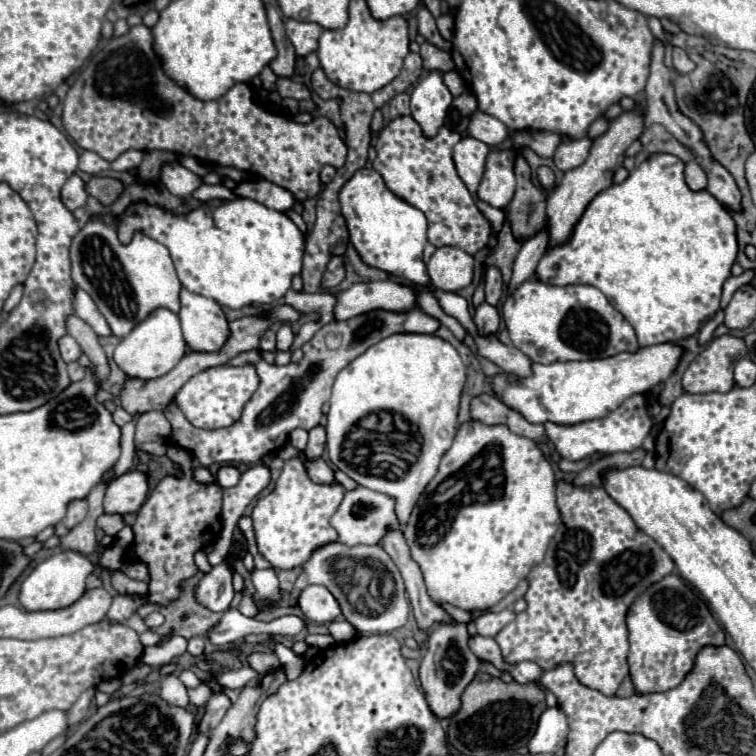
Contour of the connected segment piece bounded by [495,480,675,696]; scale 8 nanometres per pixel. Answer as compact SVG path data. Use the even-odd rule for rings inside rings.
M559 480L557 506L561 510L563 524L553 536L545 560L527 576L527 610L517 614L517 618L495 636L495 642L499 644L507 664L529 660L539 664L543 670L573 664L575 676L583 686L599 690L605 696L613 696L623 678L629 674L629 642L625 624L627 610L647 586L671 574L675 562L635 526L631 516L615 504L601 486L573 486L571 482Z

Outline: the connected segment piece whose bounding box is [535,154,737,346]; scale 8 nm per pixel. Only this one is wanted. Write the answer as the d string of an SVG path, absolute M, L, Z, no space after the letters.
M657 154L657 156L651 156L649 160L645 160L641 166L637 166L629 178L623 182L623 184L613 184L609 186L607 190L599 192L591 202L589 206L585 208L583 216L579 218L579 222L575 224L569 240L565 240L561 246L553 246L545 252L545 256L541 258L539 266L537 266L537 278L545 284L555 284L555 286L565 286L565 284L589 284L589 286L595 286L599 288L607 300L613 304L613 308L617 312L621 312L627 320L631 320L631 326L635 328L637 332L637 340L639 340L639 346L651 346L651 344L661 344L661 342L679 342L691 334L695 334L701 324L705 320L709 320L717 310L719 310L719 302L721 302L721 286L723 282L731 276L731 266L735 262L735 256L737 256L737 238L735 238L735 224L733 224L733 218L729 216L729 212L725 210L725 206L715 198L711 196L707 190L701 190L701 192L693 192L689 190L689 186L685 184L685 178L683 178L683 168L685 164L677 158L677 156L671 156L671 154Z

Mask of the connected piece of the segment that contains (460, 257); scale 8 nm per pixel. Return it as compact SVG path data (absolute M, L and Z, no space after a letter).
M441 246L435 250L427 264L431 284L445 292L455 292L471 284L475 260L461 248Z

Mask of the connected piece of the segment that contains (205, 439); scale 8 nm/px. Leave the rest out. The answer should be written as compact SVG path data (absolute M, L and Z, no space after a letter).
M413 308L409 312L397 314L387 310L373 310L361 316L355 316L347 322L329 322L325 324L307 344L303 344L303 360L299 364L287 364L287 366L271 366L267 364L257 350L241 352L235 358L231 358L229 366L255 366L255 372L259 376L259 388L249 398L249 402L243 406L241 418L233 422L227 428L217 430L203 430L193 426L181 408L175 404L175 400L169 402L165 408L165 416L171 422L171 434L169 442L193 452L193 456L199 460L201 466L209 464L221 464L221 462L259 462L265 454L277 452L289 438L289 432L293 428L313 428L321 422L321 408L331 396L331 386L335 376L345 368L345 364L353 362L361 352L365 352L369 346L377 344L385 336L391 336L395 332L417 332L417 334L433 334L439 328L439 320L423 312L421 308Z

